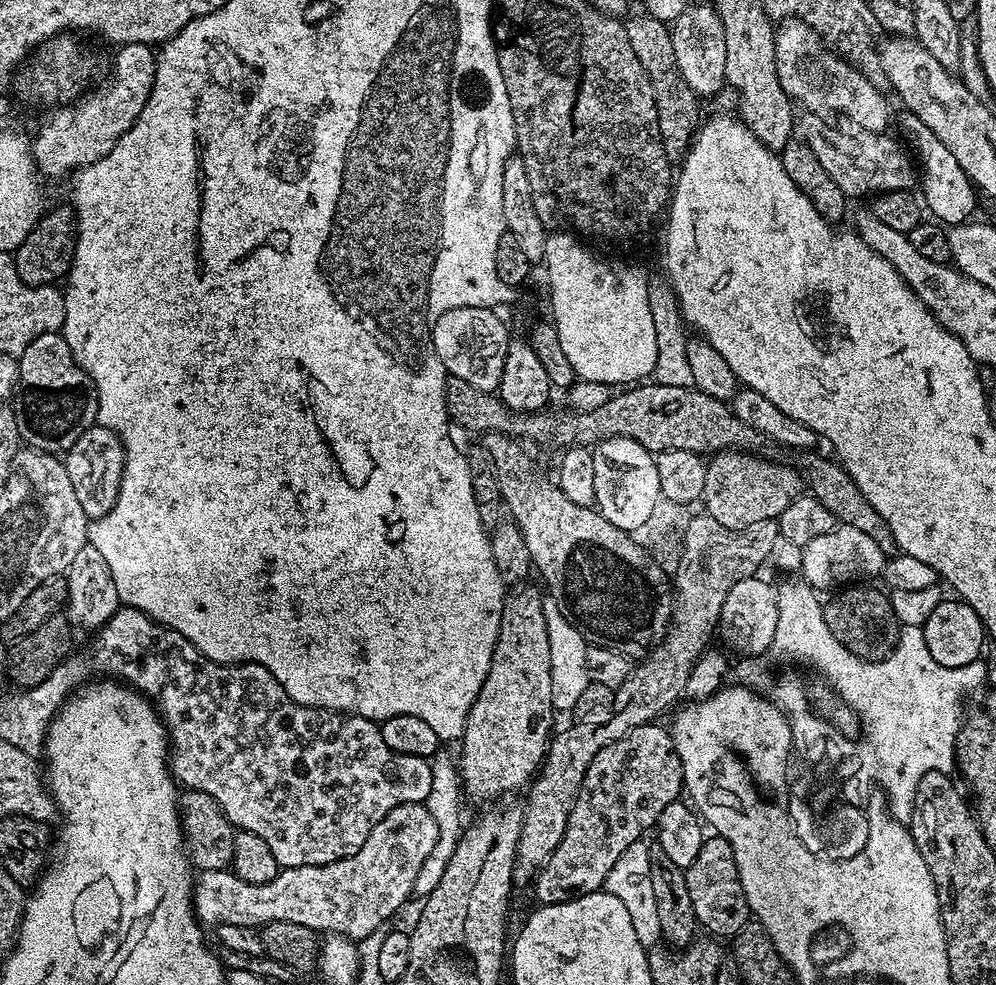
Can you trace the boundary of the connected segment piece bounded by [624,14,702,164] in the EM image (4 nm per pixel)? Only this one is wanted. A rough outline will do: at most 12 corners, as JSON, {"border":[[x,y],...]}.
{"border":[[624,24],[650,78],[668,160],[683,159],[701,101],[674,58],[671,27]]}

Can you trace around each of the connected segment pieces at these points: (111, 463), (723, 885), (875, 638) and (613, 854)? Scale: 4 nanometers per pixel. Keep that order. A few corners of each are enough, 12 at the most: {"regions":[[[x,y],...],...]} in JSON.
{"regions":[[[87,428],[63,462],[89,521],[116,506],[124,447]],[[712,834],[684,877],[697,925],[731,938],[750,922],[738,862]],[[841,587],[826,626],[850,654],[884,660],[901,638],[887,591]],[[671,731],[598,750],[565,841],[534,881],[541,905],[607,885],[614,862],[683,792]]]}

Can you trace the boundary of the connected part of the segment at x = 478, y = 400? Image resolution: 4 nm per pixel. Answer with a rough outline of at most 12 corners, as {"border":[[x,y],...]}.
{"border":[[445,379],[449,421],[563,446],[629,436],[715,454],[746,435],[725,401],[644,382],[559,420]]}

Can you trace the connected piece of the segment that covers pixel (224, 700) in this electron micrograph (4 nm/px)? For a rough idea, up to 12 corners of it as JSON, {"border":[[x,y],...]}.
{"border":[[121,606],[92,664],[281,868],[353,856],[432,765]]}

